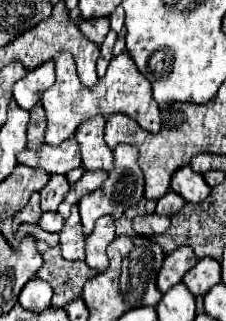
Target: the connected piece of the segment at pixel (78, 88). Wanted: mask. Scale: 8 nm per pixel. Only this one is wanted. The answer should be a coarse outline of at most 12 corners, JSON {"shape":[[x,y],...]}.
{"shape":[[128,52],[84,88],[72,56],[56,58],[44,92],[46,144],[94,116],[126,114],[148,132],[160,110]]}

